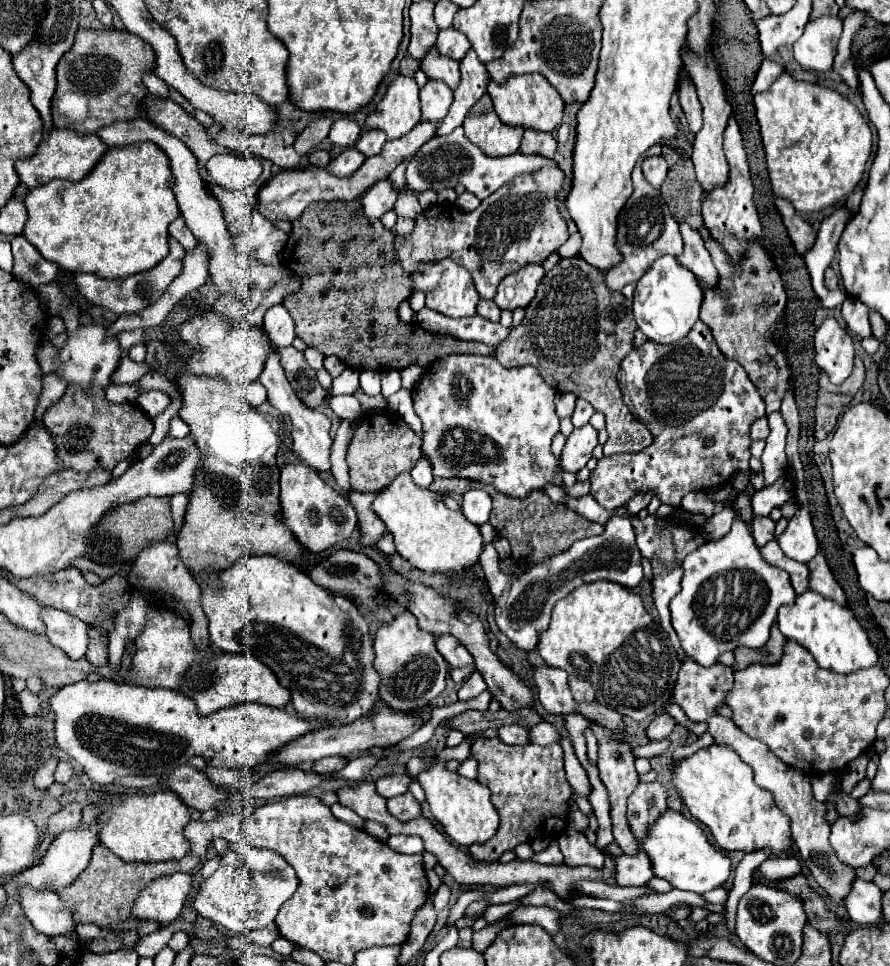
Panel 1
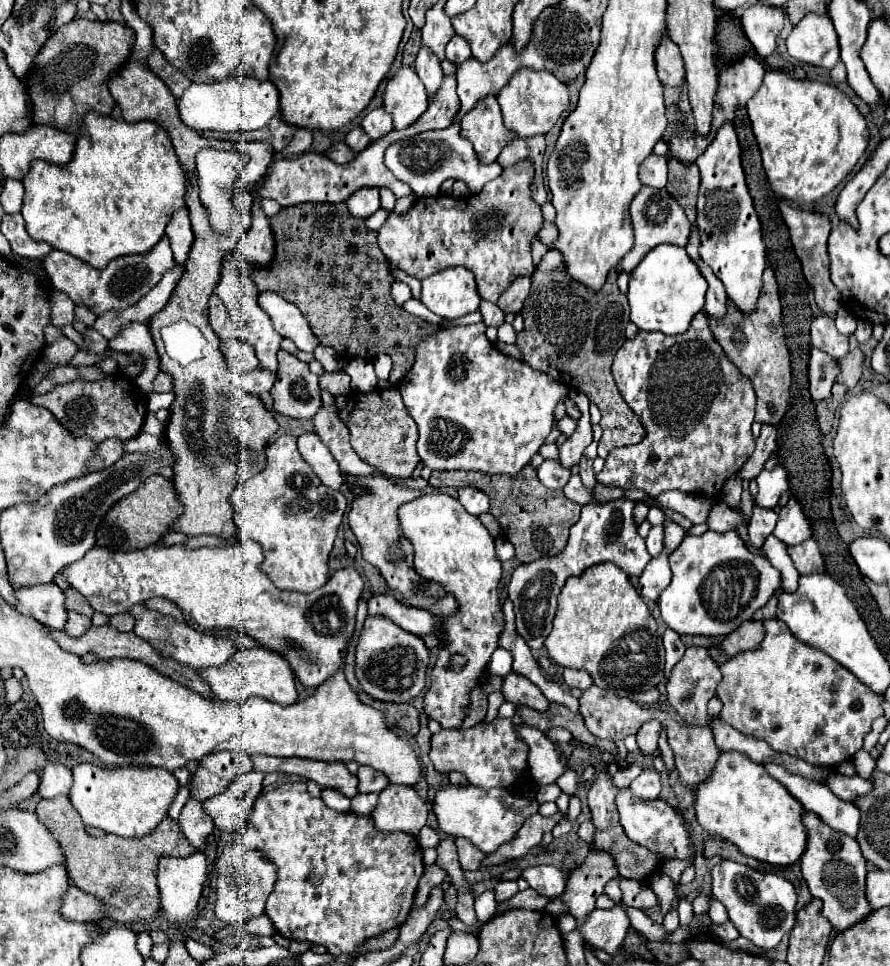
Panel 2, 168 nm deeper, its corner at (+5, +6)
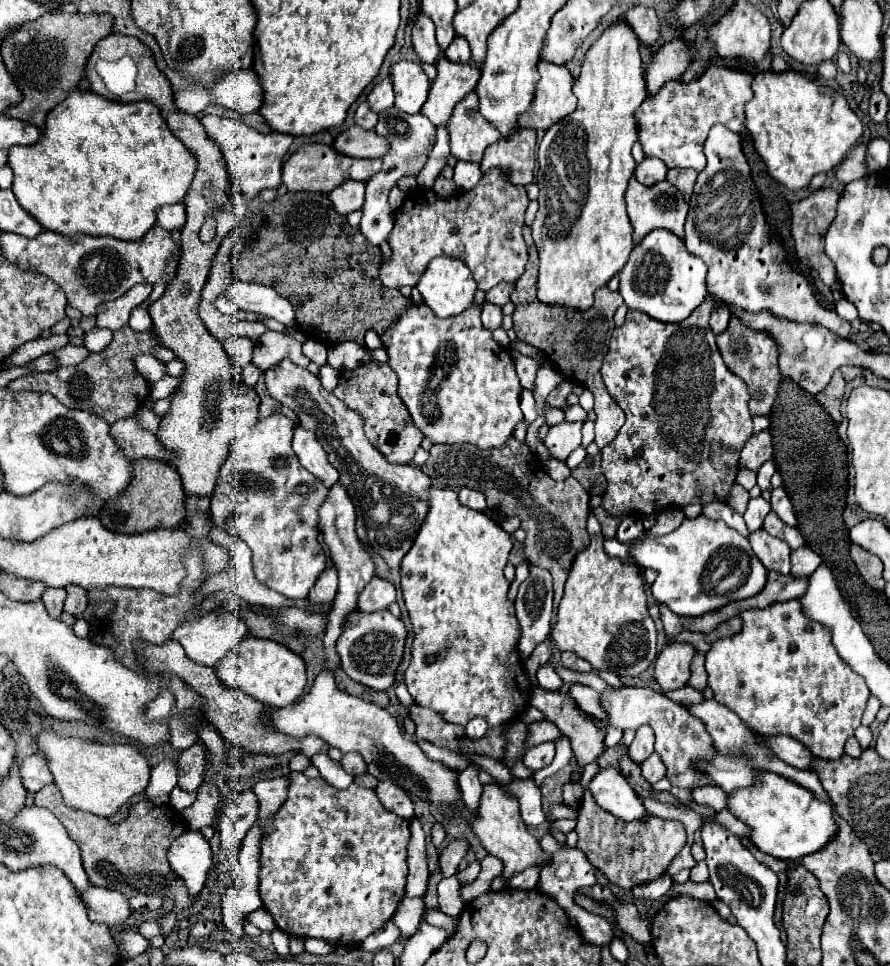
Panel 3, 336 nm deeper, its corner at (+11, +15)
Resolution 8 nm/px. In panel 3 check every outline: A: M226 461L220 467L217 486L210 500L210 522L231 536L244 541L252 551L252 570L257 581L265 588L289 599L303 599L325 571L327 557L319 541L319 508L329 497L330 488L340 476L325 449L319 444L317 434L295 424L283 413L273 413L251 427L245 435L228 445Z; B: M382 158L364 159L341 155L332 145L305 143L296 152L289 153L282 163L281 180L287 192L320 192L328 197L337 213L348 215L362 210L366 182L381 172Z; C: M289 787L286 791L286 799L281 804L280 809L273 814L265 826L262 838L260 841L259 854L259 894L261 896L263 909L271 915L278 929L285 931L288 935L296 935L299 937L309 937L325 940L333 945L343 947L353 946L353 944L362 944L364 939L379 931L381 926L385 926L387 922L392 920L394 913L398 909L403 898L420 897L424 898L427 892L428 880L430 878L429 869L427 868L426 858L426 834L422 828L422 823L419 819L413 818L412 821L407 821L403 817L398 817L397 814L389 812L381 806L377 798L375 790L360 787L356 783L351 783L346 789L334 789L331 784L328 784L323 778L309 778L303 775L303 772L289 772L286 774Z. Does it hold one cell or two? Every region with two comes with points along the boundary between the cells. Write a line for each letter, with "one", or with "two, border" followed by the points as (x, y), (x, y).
A: two, border (296, 424), (291, 439), (291, 448), (299, 462), (330, 487)
B: two, border (365, 182), (347, 179), (328, 194)
C: two, border (410, 821), (406, 856), (406, 895)

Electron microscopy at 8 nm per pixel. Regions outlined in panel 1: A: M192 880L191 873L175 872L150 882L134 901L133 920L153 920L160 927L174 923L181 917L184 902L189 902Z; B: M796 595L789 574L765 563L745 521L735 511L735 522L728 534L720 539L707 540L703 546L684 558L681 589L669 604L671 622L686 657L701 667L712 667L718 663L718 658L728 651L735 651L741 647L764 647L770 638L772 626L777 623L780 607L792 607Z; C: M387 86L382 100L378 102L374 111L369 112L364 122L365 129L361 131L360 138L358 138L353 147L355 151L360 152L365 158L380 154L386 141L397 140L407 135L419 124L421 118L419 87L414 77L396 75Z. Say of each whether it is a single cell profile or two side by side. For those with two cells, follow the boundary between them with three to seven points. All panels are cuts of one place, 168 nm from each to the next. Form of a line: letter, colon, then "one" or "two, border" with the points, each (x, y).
A: one
B: one
C: two, border (365, 129), (380, 130), (387, 140)

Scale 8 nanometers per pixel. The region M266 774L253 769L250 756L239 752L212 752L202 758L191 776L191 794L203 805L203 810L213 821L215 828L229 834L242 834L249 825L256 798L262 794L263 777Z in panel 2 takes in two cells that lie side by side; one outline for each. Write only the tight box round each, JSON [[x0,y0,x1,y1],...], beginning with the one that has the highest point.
[[191,752,252,803],[203,770,265,835]]

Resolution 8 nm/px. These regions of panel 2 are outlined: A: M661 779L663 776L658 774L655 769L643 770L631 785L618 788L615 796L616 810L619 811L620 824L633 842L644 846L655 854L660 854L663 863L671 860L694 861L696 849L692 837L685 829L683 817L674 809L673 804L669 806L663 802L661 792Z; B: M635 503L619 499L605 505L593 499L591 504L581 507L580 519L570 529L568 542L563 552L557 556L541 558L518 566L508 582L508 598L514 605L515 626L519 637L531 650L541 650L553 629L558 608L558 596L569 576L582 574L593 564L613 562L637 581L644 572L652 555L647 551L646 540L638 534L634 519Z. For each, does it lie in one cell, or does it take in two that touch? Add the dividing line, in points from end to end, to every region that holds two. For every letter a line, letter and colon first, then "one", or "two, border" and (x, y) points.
A: two, border (628, 787), (639, 797), (647, 799), (660, 797)
B: one

